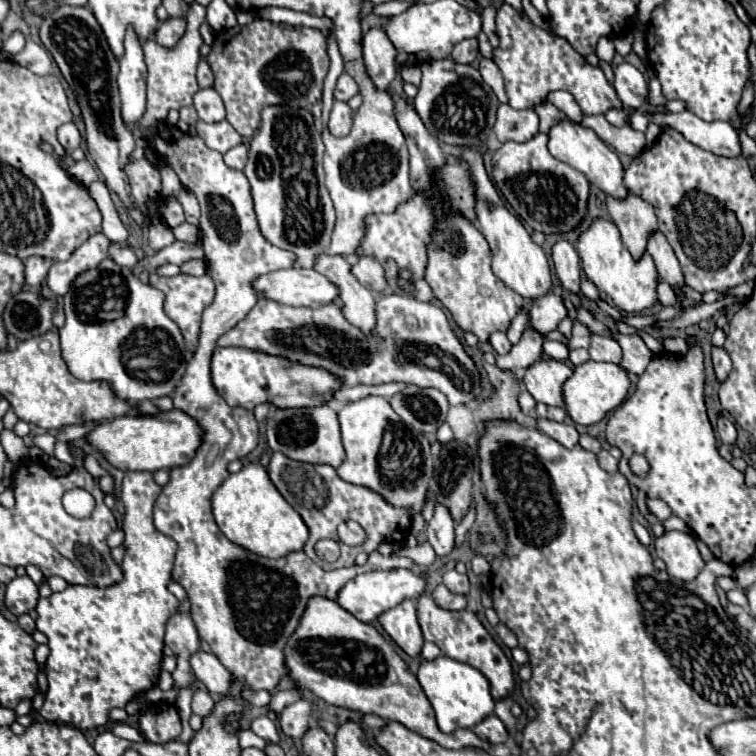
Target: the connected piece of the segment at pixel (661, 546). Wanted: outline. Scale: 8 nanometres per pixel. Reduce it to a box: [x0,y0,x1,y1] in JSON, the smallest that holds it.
[655,532,705,580]

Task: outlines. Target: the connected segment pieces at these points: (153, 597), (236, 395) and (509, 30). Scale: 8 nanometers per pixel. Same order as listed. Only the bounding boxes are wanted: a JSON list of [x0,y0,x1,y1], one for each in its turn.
[[37,472,179,730],[211,346,343,410],[493,2,621,114]]

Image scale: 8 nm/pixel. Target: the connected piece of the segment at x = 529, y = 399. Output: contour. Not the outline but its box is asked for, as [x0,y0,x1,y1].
[519,390,535,414]

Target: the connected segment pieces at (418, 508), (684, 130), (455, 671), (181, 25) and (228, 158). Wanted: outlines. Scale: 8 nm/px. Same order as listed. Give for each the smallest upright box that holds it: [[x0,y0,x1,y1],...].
[[337,396,433,518],[629,108,741,156],[417,656,495,734],[155,18,185,46],[223,144,247,170]]

